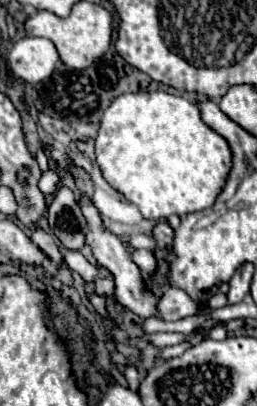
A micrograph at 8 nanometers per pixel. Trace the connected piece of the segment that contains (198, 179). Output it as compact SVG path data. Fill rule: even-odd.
M150 91L124 93L104 111L96 137L96 161L102 177L132 201L146 219L164 219L168 215L190 215L212 207L232 167L232 151L226 139L200 119L196 103L166 91Z

